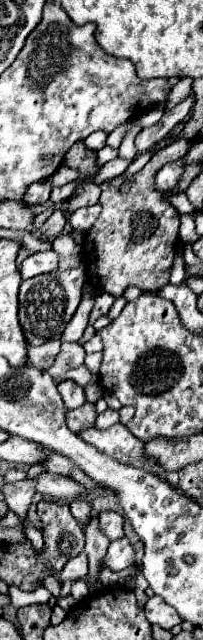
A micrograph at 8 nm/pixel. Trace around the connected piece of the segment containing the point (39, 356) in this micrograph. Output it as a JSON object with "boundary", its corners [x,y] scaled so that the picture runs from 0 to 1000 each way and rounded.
{"boundary":[[[261,530],[261,533],[232,533],[222,539],[192,539],[192,542],[143,542],[133,545],[133,558],[143,558],[143,567],[172,570],[182,577],[241,577],[291,552],[291,539],[300,533]]]}

